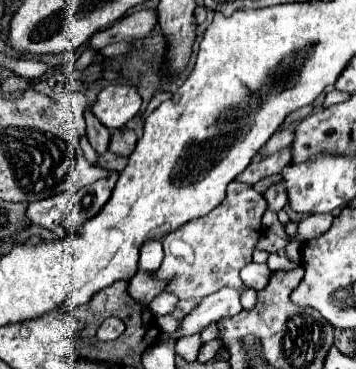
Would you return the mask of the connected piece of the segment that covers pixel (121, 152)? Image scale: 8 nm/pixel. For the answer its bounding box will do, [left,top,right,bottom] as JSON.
[109,128,137,156]

